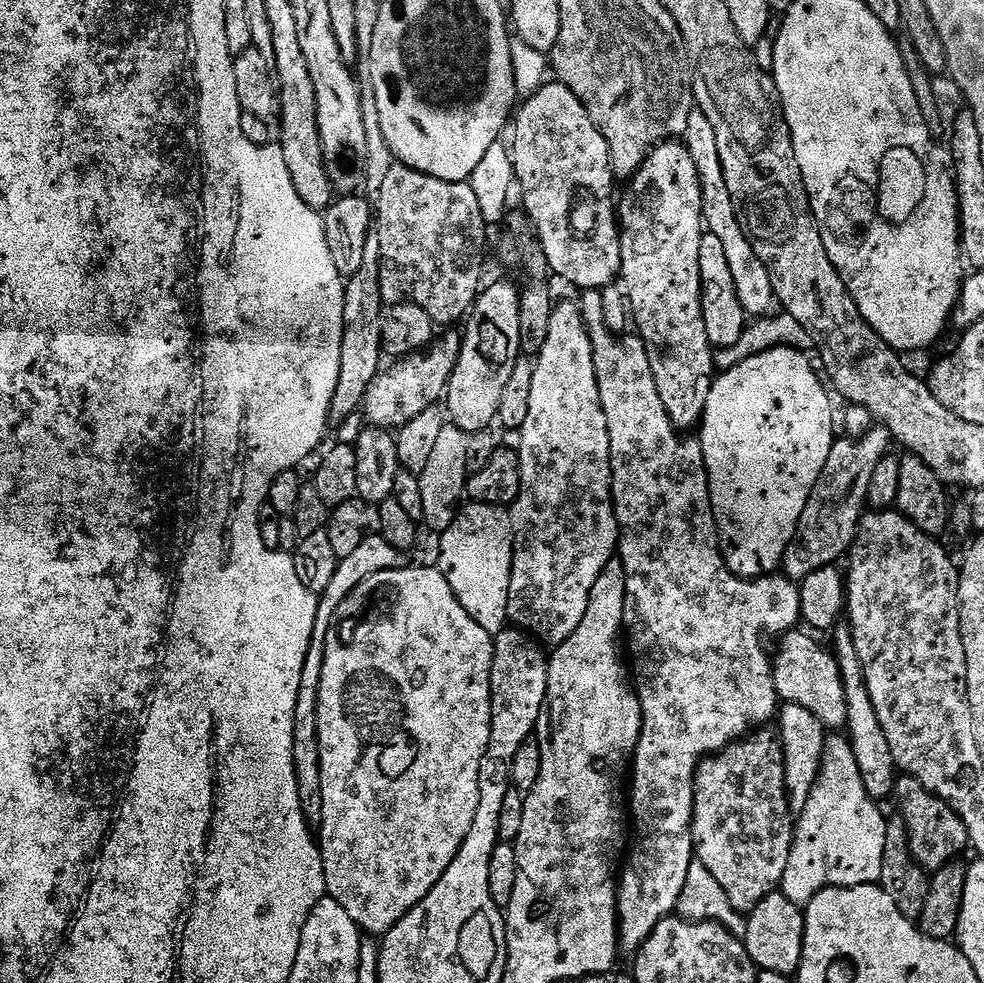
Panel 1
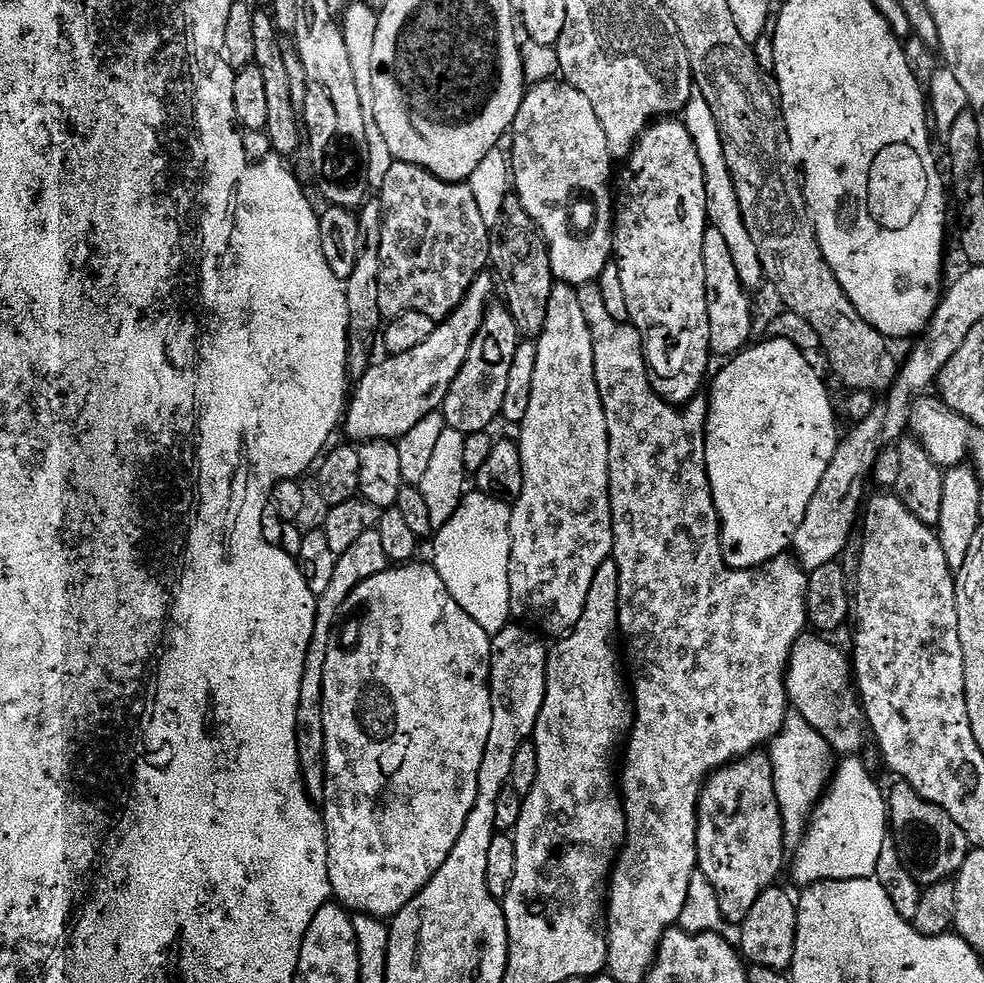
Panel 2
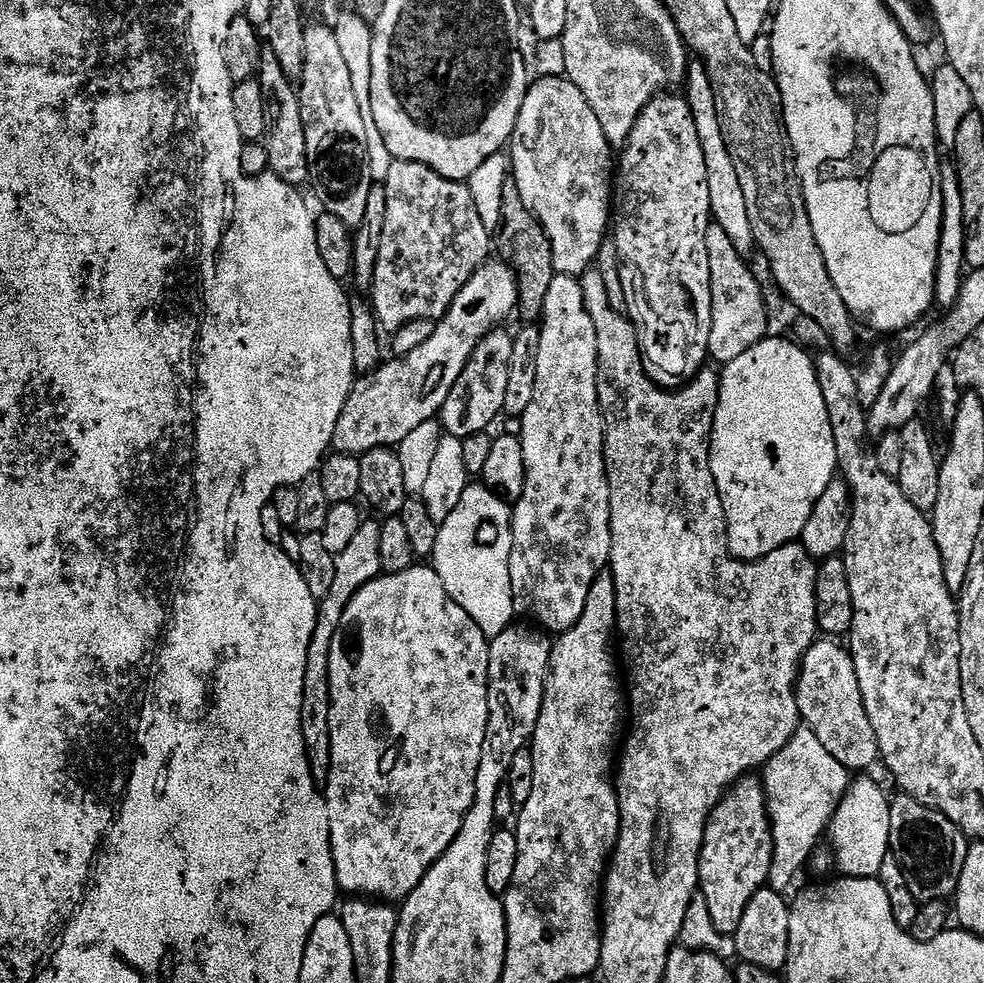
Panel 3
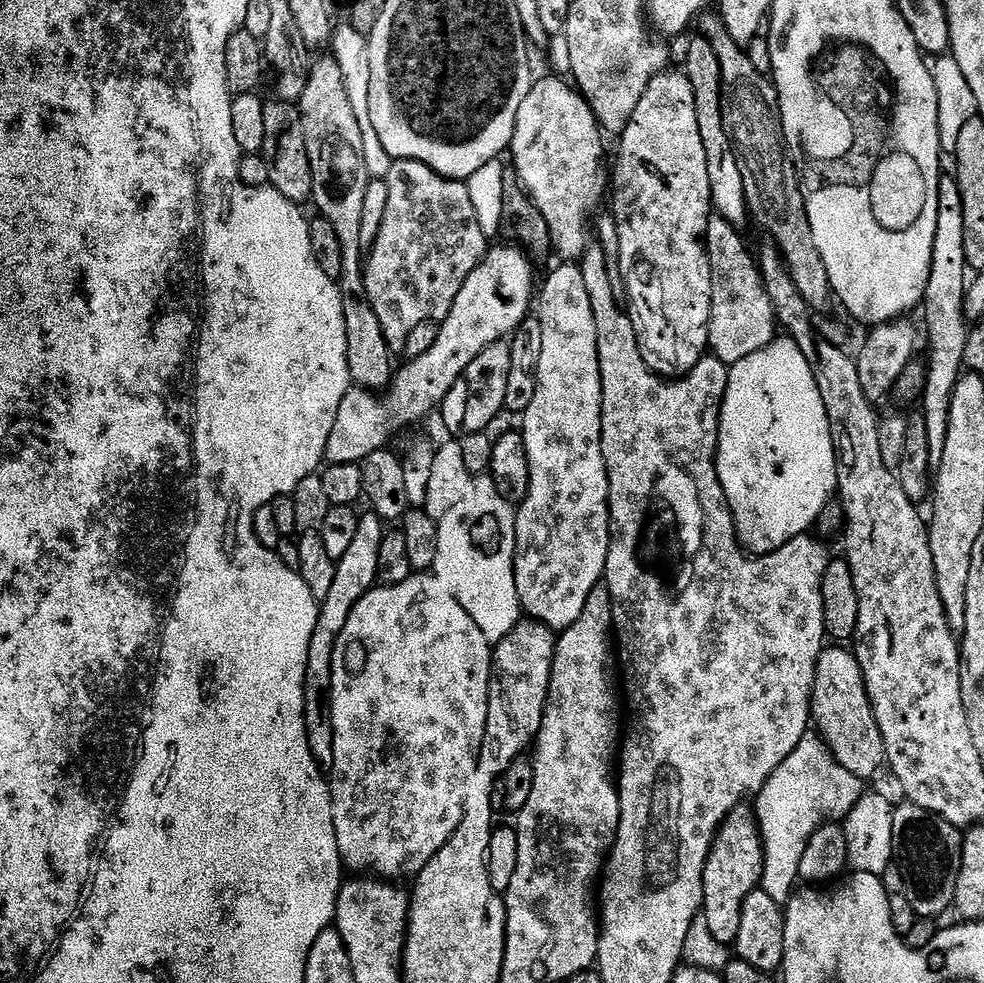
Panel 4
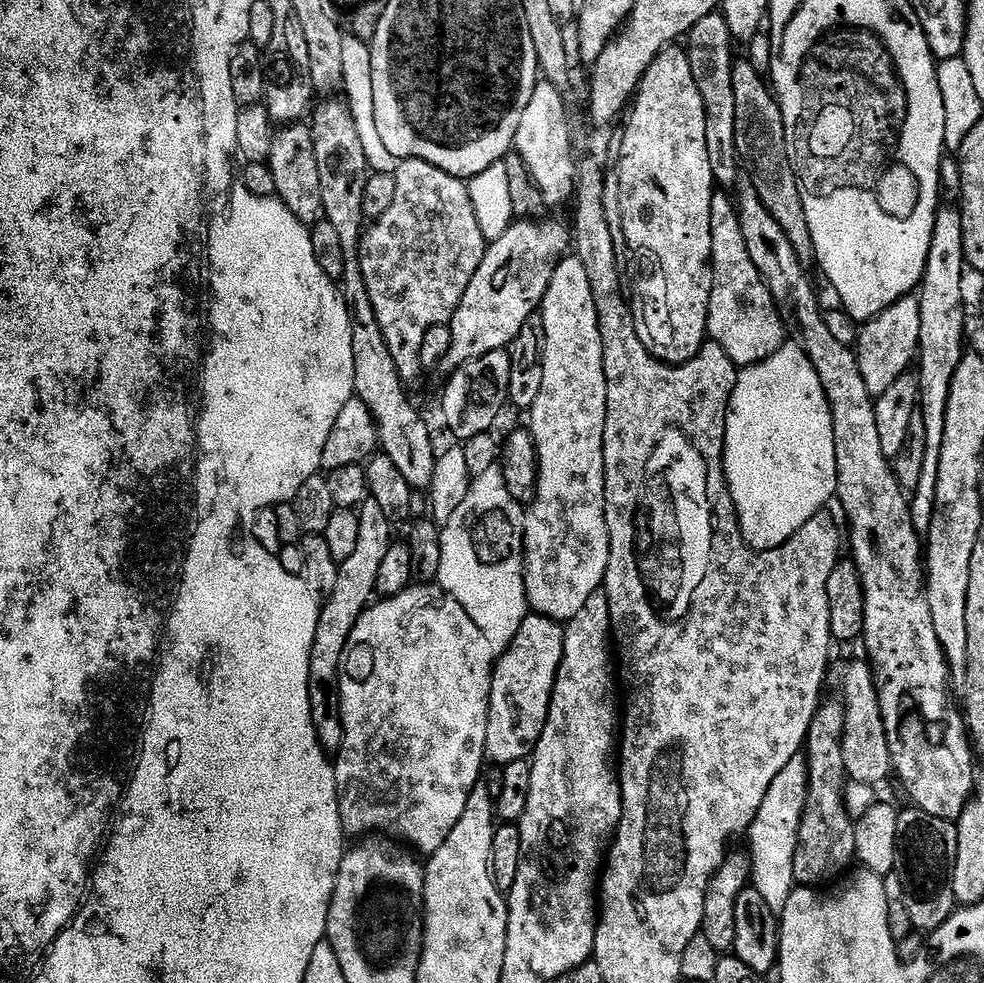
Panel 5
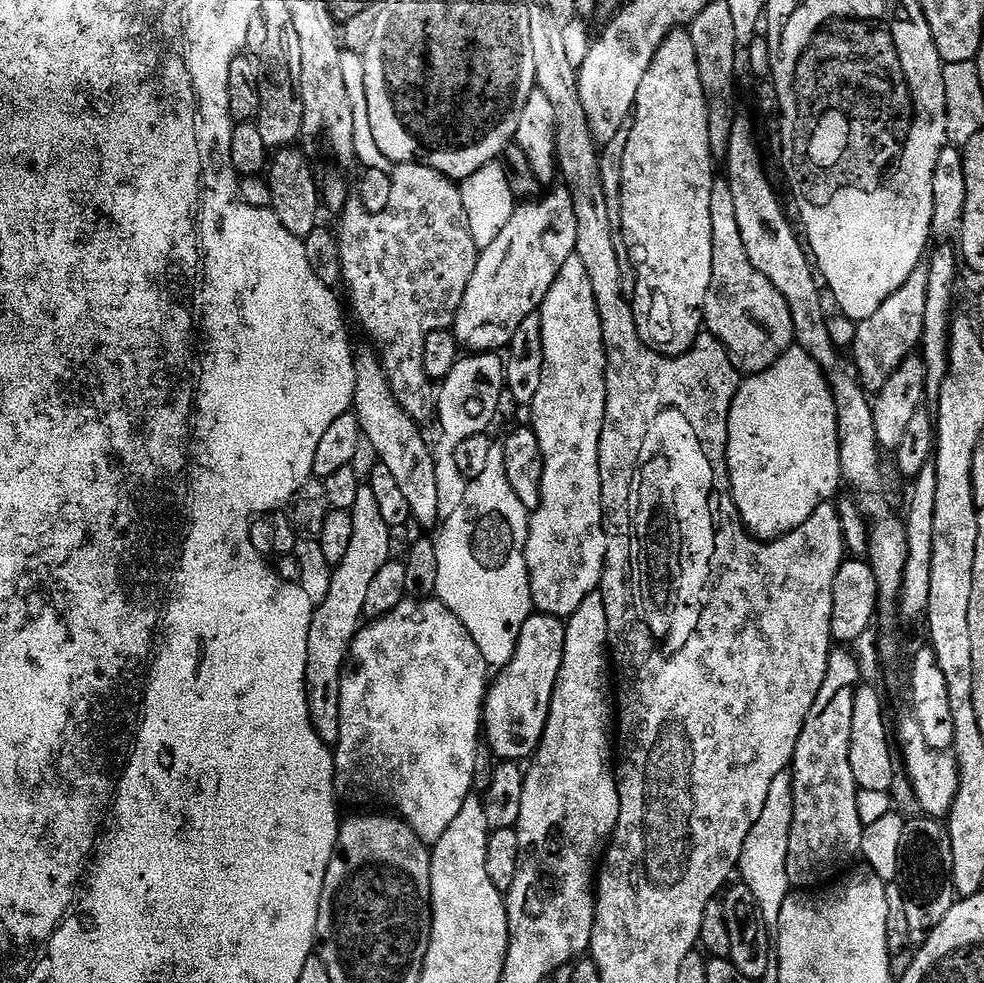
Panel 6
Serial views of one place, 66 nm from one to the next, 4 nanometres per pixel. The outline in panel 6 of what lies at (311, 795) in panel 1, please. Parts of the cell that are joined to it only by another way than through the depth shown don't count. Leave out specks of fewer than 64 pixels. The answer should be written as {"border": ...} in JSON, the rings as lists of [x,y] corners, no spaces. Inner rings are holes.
{"border":[[[362,486],[358,490],[358,502],[354,502],[351,513],[354,538],[350,538],[350,550],[346,550],[346,558],[335,565],[330,594],[326,594],[321,604],[315,605],[308,635],[308,709],[314,730],[329,746],[335,746],[340,737],[340,674],[344,671],[348,651],[352,649],[352,639],[362,624],[366,593],[370,590],[370,582],[374,582],[374,574],[378,574],[378,570],[382,570],[384,563],[393,555],[394,532],[382,519],[371,486]]]}

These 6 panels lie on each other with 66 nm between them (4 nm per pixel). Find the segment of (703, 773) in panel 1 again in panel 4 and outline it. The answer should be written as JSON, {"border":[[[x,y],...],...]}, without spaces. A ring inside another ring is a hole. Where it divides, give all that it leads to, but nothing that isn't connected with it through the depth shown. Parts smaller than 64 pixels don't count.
{"border":[[[751,807],[736,808],[720,824],[704,871],[704,907],[702,919],[710,926],[710,934],[718,942],[732,946],[738,938],[742,924],[742,906],[751,892],[760,888],[764,869],[764,843],[760,828],[756,825],[756,814]]]}

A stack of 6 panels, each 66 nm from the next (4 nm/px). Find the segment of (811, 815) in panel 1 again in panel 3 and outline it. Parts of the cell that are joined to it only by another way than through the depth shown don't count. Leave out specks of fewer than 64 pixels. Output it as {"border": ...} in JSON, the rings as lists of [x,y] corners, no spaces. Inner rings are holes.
{"border":[[[860,774],[848,785],[848,793],[842,798],[836,813],[832,815],[832,821],[828,823],[827,839],[832,839],[830,845],[834,853],[834,864],[841,868],[844,876],[871,876],[879,877],[882,870],[882,862],[890,854],[888,843],[890,842],[890,796],[884,793],[868,774]]]}

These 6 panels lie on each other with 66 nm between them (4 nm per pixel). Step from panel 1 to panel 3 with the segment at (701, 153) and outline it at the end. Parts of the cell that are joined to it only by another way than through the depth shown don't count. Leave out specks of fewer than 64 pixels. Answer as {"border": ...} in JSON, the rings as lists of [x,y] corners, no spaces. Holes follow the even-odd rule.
{"border":[[[696,58],[689,63],[686,77],[686,99],[694,124],[698,126],[698,138],[702,142],[702,154],[706,154],[706,174],[710,186],[711,219],[730,238],[732,245],[742,257],[751,257],[756,248],[756,239],[750,226],[750,213],[746,211],[746,194],[742,194],[742,182],[738,182],[738,170],[734,170],[734,158],[730,158],[730,150],[726,150],[726,138],[722,138],[722,126],[718,122],[718,106],[714,102],[714,86],[708,73],[705,61]]]}

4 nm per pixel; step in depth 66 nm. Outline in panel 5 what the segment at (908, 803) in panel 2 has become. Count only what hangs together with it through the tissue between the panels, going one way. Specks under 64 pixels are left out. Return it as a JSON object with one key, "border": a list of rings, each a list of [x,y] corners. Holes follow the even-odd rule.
{"border":[[[908,806],[905,812],[899,813],[895,871],[904,888],[906,910],[915,931],[921,934],[936,932],[957,911],[952,885],[954,862],[957,858],[958,830],[953,821],[934,818],[934,814],[926,814],[915,806]]]}

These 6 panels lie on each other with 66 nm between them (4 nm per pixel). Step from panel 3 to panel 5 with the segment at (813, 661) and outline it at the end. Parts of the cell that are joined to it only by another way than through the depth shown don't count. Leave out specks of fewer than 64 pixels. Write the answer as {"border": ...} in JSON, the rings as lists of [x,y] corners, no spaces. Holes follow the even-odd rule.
{"border":[[[867,659],[852,660],[849,664],[833,663],[831,675],[840,676],[840,688],[844,691],[844,737],[842,738],[842,758],[847,779],[853,784],[880,786],[887,776],[893,775],[890,746],[886,738],[886,726],[882,722],[882,710],[878,702],[876,679],[872,676],[872,666]]]}

